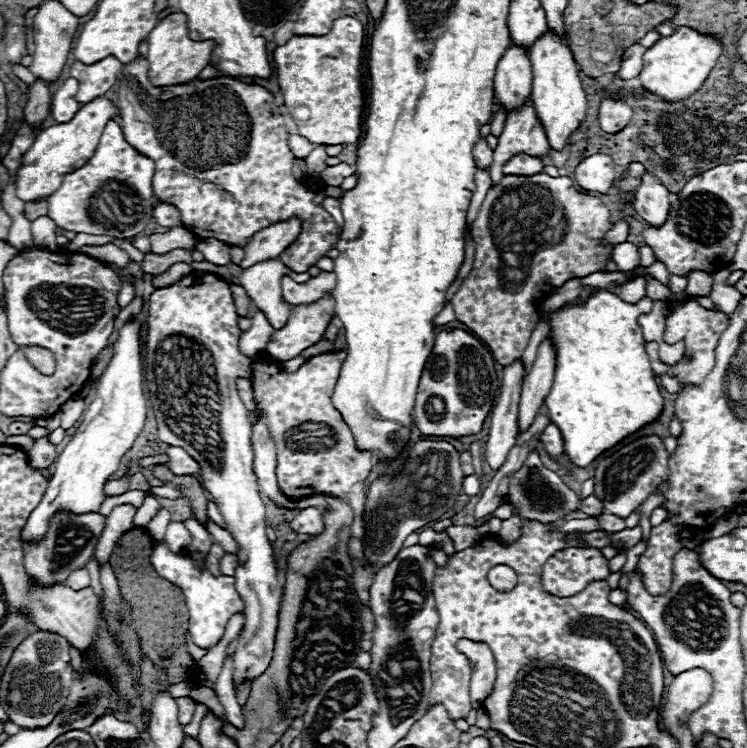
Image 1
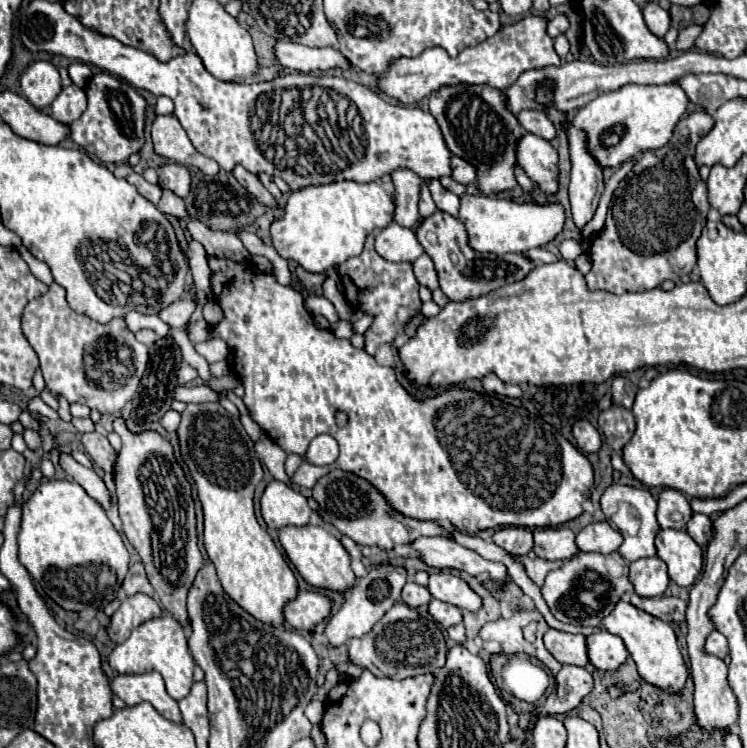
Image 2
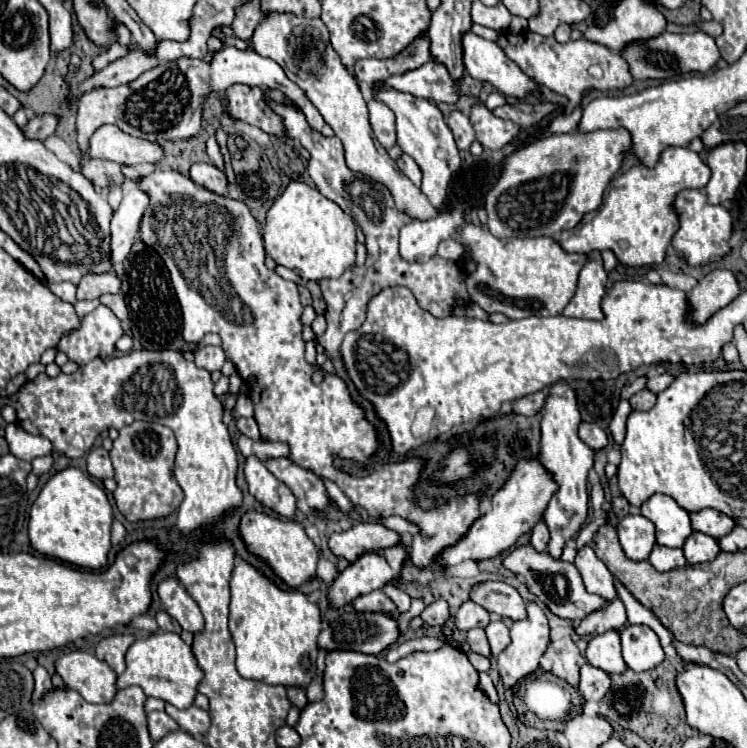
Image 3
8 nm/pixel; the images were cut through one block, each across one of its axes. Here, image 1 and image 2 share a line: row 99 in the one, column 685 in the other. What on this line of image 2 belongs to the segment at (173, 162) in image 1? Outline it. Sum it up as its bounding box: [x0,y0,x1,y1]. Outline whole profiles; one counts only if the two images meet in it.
[586,112,714,294]

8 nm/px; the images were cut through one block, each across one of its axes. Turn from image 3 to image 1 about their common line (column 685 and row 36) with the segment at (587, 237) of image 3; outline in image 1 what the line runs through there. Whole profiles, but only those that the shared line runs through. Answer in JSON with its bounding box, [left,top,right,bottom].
[146,12,214,86]

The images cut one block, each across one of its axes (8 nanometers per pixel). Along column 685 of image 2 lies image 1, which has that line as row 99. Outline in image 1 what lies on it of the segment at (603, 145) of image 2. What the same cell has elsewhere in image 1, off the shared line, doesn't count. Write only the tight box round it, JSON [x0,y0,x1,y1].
[16,96,118,202]

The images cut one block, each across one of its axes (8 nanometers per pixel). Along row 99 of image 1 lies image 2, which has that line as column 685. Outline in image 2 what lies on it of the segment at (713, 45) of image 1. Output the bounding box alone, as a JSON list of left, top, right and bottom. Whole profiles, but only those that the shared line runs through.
[602,602,688,694]

